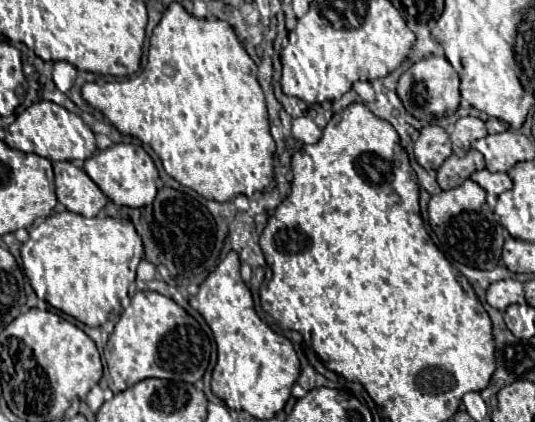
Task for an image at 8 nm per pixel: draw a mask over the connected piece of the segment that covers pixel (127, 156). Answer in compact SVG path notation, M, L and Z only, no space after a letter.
M112 144L110 148L100 150L92 158L88 158L84 162L84 170L94 180L94 184L118 206L144 208L144 206L150 206L156 198L158 170L142 146Z

